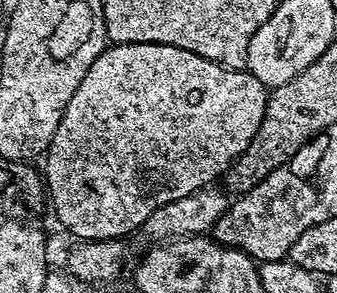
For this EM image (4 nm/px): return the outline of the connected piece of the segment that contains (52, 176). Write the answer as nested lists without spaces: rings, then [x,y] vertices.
[[[124,43],[111,44],[105,48],[88,73],[81,79],[76,93],[68,100],[67,109],[60,119],[59,127],[52,136],[50,146],[44,154],[44,189],[48,201],[54,204],[54,213],[58,221],[71,233],[83,241],[117,241],[129,238],[129,233],[138,233],[142,224],[156,211],[156,207],[164,207],[164,203],[172,203],[172,199],[184,199],[184,195],[192,195],[192,191],[200,191],[213,186],[214,181],[225,174],[226,169],[252,143],[252,135],[260,131],[260,119],[264,119],[264,107],[268,89],[263,86],[254,74],[241,69],[225,69],[216,61],[209,61],[192,51],[184,51],[180,47],[161,45],[160,43]]]

